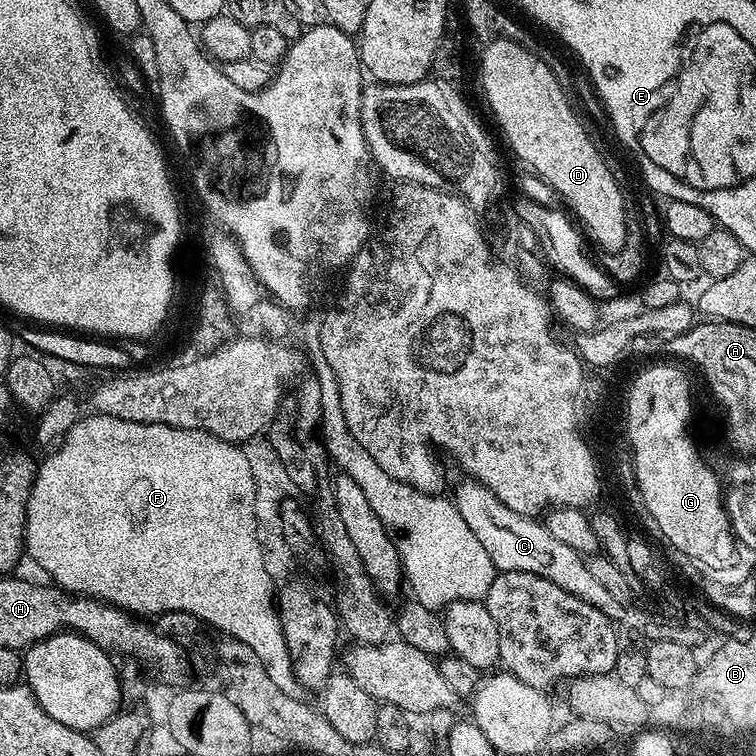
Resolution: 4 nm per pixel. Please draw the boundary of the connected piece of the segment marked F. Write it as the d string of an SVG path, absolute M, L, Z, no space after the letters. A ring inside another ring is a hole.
M91 414L92 416L85 415L83 418L77 420L76 425L68 431L67 436L59 441L58 447L54 450L57 452L52 453L46 457L36 469L36 480L32 484L32 493L30 494L30 502L28 503L28 521L24 527L24 547L27 555L32 555L32 560L44 572L49 572L53 576L51 579L55 581L59 587L63 588L66 592L79 594L81 596L91 596L93 600L102 600L106 604L114 604L117 608L123 608L129 614L139 614L141 617L149 616L155 618L162 612L166 611L186 611L194 615L199 620L201 625L206 626L209 624L212 628L217 628L218 633L223 634L225 637L232 637L237 639L238 642L244 642L247 646L258 654L262 660L262 664L266 666L266 671L270 674L271 681L278 686L278 689L284 694L299 697L302 689L296 676L292 672L292 663L290 662L290 650L286 646L286 638L282 634L282 626L280 625L280 614L278 611L278 588L268 588L268 576L264 576L264 564L260 564L260 548L256 548L256 532L252 532L252 522L258 518L258 511L256 511L256 489L258 488L257 477L248 480L248 475L254 472L254 465L248 461L248 456L243 452L239 443L231 440L223 440L218 436L211 436L208 432L195 432L194 430L182 430L174 426L166 426L165 424L143 424L142 422L124 421L122 418L114 418L113 416L105 416L103 414Z

